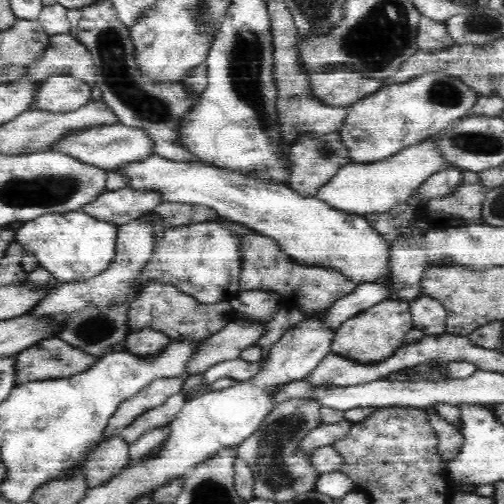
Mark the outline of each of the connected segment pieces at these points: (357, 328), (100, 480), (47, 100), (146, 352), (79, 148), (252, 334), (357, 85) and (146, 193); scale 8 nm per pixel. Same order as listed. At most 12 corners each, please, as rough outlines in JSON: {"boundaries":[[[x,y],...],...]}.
{"boundaries":[[[384,300],[334,332],[330,352],[378,364],[405,343],[410,304]],[[121,435],[100,441],[84,462],[89,488],[129,462]],[[68,75],[39,81],[29,110],[78,110],[91,85]],[[138,329],[124,339],[132,355],[155,357],[170,337],[154,329]],[[118,122],[68,133],[45,150],[114,170],[154,154],[154,138]],[[242,317],[194,348],[186,377],[240,358],[264,336]],[[346,68],[312,73],[309,92],[326,105],[353,105],[381,87]],[[158,190],[104,191],[82,209],[123,225],[154,212]]]}

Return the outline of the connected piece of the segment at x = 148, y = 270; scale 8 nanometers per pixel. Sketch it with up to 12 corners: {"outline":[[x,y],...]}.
{"outline":[[222,216],[168,227],[151,282],[212,305],[238,294],[243,236]]}

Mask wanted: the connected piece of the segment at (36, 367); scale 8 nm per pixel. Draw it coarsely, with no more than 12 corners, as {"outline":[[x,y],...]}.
{"outline":[[58,337],[21,350],[19,385],[67,378],[99,357]]}

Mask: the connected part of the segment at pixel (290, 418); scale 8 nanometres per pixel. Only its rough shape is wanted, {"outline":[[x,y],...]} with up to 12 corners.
{"outline":[[314,398],[280,402],[237,446],[254,497],[281,503],[319,474],[299,442],[323,423]]}

